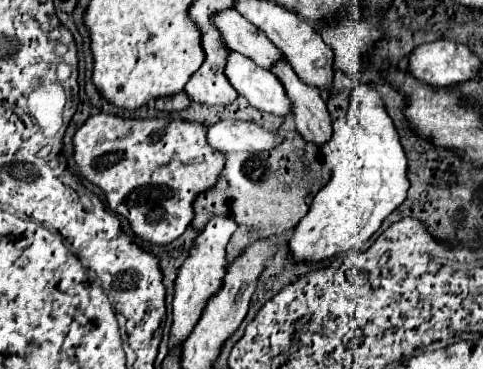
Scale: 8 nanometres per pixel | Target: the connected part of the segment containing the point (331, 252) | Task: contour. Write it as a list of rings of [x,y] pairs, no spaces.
[[[356,81],[346,115],[352,127],[350,149],[344,149],[330,181],[316,193],[310,211],[296,225],[288,249],[296,263],[320,263],[340,253],[356,253],[380,229],[382,221],[404,203],[408,193],[406,155],[382,97],[372,85]]]

